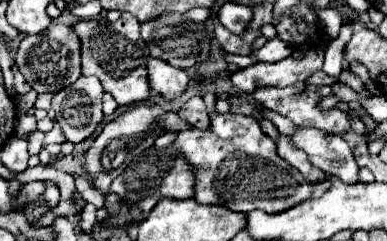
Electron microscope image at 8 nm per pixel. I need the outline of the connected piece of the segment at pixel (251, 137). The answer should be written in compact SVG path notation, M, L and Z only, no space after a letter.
M207 93L203 101L209 109L211 127L205 131L181 131L173 143L195 169L195 199L199 203L225 205L239 213L251 213L255 209L279 213L295 207L295 203L321 197L331 187L331 181L309 185L297 169L277 155L273 139L261 131L253 117L233 113L219 115L215 111L217 97L213 93Z

